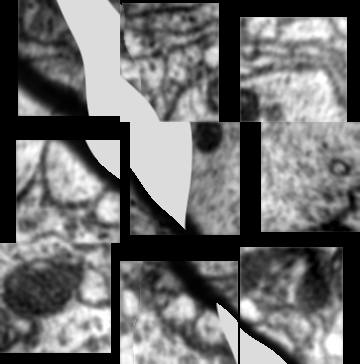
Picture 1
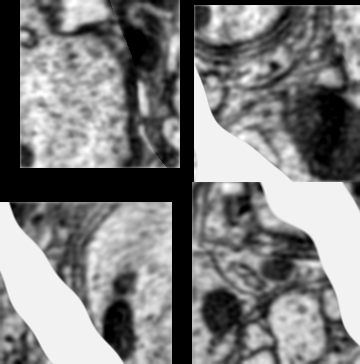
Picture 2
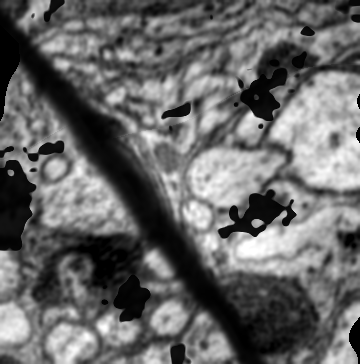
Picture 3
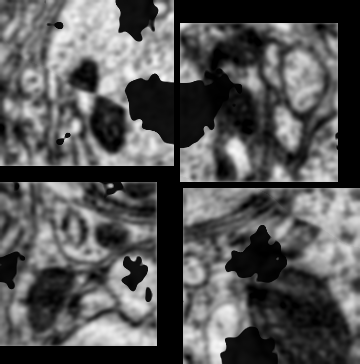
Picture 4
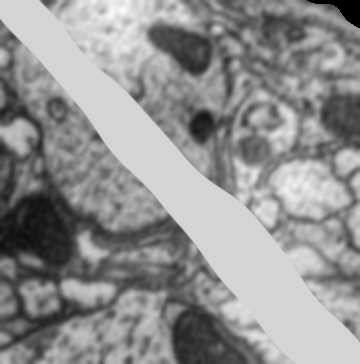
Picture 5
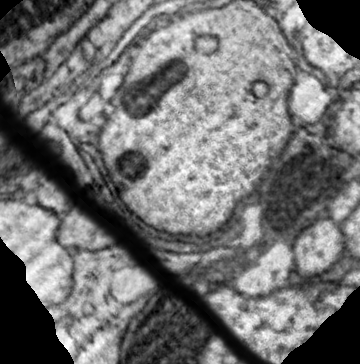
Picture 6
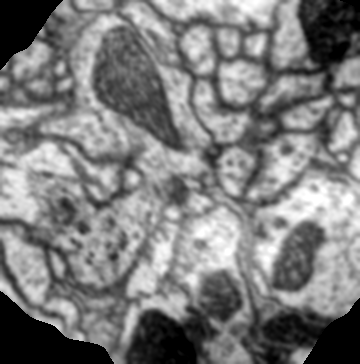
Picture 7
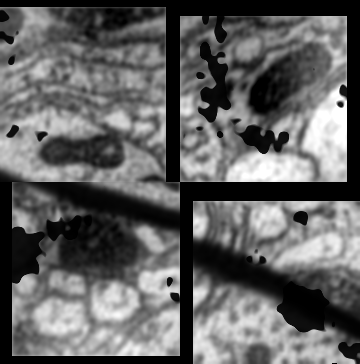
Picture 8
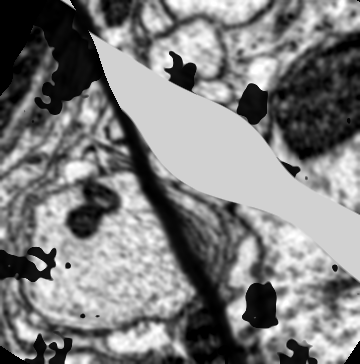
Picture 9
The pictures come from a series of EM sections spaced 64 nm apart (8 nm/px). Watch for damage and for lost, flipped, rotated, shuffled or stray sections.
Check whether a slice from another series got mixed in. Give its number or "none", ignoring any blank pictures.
7

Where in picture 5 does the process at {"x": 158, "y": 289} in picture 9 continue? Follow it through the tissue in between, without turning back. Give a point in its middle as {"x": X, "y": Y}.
{"x": 162, "y": 114}

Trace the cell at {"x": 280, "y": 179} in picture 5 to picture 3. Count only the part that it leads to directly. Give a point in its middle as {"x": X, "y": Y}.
{"x": 218, "y": 177}

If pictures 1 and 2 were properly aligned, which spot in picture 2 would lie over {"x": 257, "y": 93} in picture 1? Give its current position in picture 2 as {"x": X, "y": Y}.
{"x": 105, "y": 312}

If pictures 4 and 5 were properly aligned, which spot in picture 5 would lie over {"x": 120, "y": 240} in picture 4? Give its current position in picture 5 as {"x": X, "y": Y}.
{"x": 256, "y": 161}

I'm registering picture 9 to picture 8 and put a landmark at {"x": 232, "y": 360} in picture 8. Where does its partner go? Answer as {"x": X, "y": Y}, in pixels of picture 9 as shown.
{"x": 334, "y": 290}

